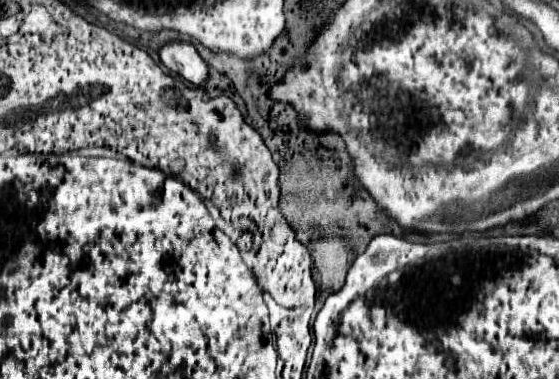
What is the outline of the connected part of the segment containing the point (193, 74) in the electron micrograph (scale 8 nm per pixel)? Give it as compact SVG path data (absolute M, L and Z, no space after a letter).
M176 42L176 44L164 46L160 50L160 60L170 72L180 74L196 88L204 86L208 80L208 64L198 56L196 48L188 42L182 42L182 44Z

